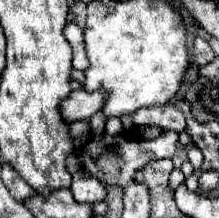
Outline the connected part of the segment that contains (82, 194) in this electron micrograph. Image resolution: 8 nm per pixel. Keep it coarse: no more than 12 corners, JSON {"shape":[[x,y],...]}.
{"shape":[[80,170],[70,186],[76,202],[102,202],[106,186]]}

